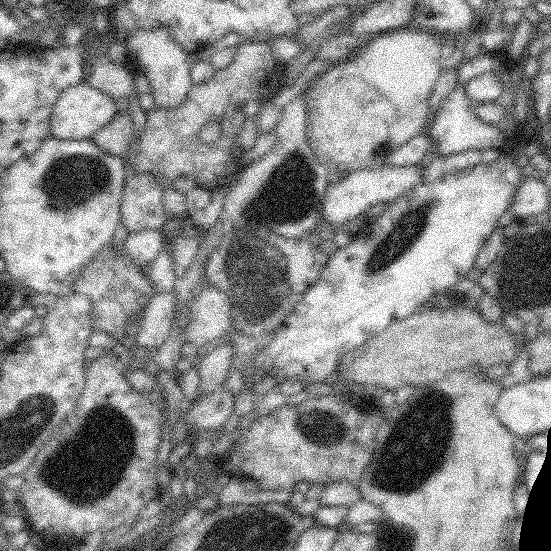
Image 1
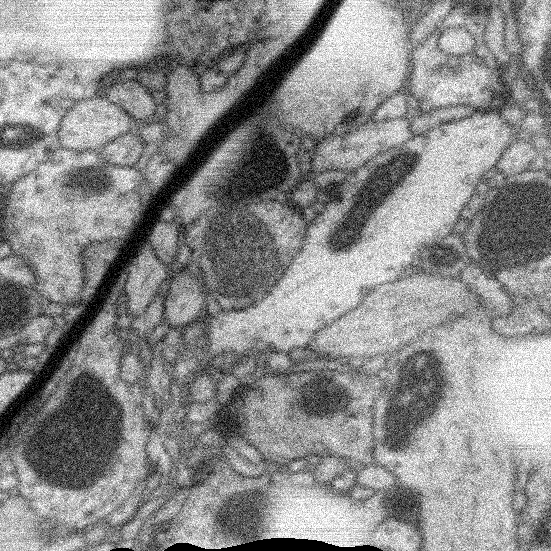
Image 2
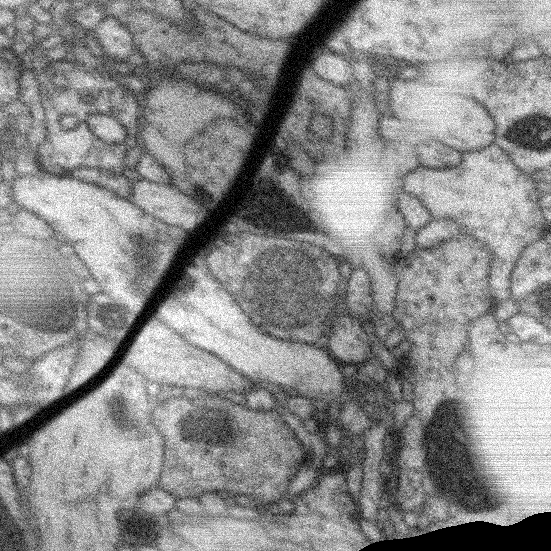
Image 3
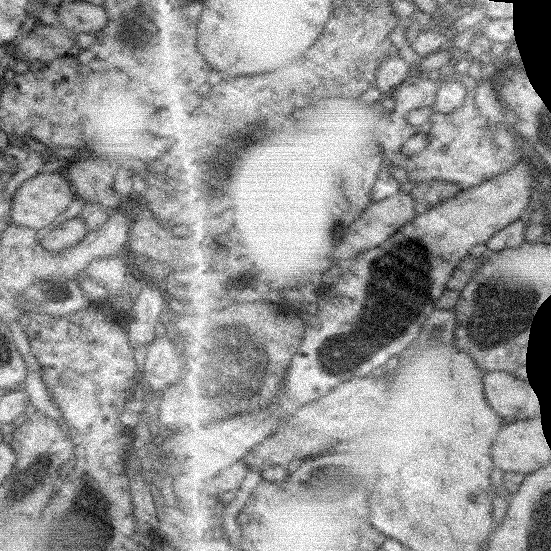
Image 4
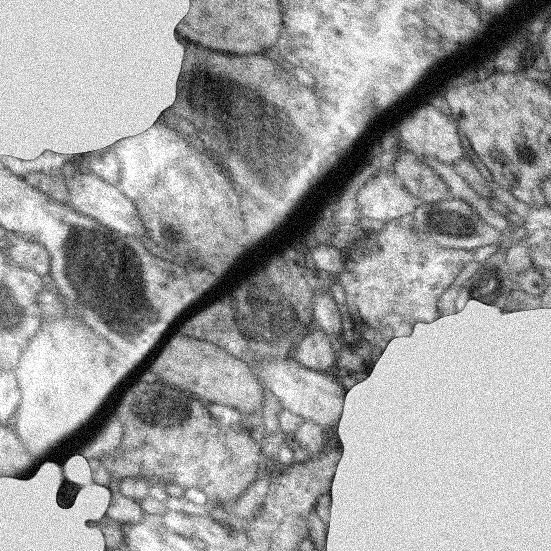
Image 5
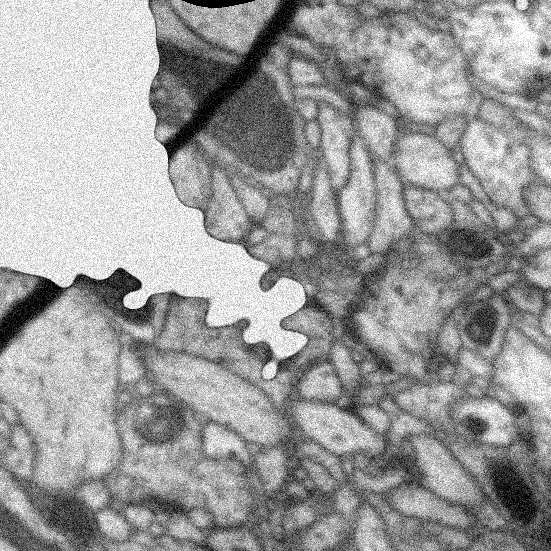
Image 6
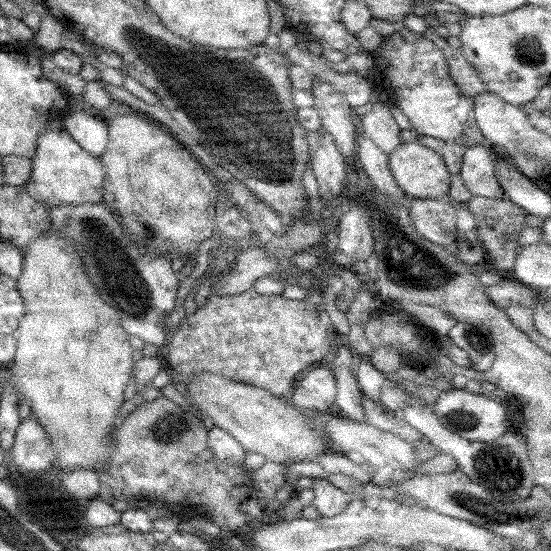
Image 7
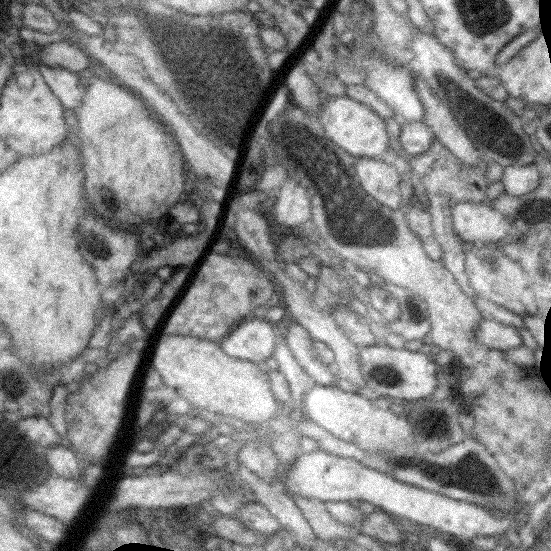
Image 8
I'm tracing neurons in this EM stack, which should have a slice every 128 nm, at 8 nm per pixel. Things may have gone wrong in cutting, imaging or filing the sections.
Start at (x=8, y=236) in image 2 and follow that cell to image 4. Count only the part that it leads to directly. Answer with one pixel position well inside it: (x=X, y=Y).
(x=18, y=261)

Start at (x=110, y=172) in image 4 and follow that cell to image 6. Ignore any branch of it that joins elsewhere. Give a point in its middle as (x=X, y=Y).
(x=358, y=201)

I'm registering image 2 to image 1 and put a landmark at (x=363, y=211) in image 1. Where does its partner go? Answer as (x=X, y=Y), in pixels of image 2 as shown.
(x=335, y=172)

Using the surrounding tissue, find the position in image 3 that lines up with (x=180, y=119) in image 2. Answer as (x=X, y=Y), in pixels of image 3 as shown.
(x=375, y=111)

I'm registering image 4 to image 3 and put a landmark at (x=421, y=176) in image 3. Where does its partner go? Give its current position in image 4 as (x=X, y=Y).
(x=84, y=245)

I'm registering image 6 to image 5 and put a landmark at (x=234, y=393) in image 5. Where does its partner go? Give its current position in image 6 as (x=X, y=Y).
(x=235, y=411)

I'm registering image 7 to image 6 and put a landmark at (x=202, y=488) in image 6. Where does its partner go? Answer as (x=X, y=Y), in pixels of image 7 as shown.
(x=208, y=494)

